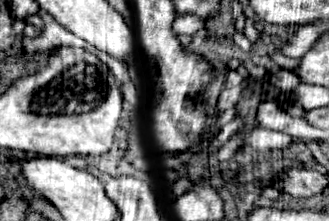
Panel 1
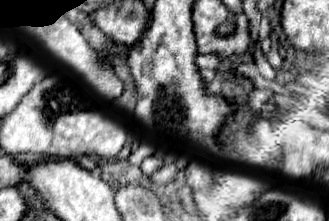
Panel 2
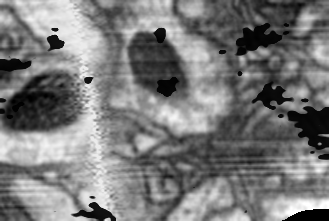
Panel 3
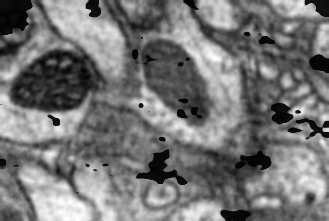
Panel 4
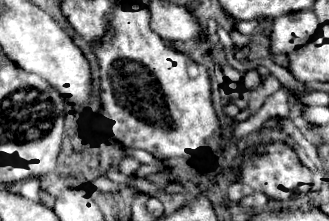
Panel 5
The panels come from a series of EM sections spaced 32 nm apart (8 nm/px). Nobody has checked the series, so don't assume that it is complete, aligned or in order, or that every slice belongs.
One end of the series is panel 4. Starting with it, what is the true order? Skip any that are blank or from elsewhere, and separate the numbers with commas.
4, 5, 3, 1, 2

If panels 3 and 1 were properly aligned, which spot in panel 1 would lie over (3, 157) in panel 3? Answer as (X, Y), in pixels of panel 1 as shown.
(27, 144)

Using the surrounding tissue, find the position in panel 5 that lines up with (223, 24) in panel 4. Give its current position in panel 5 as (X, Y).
(182, 33)

